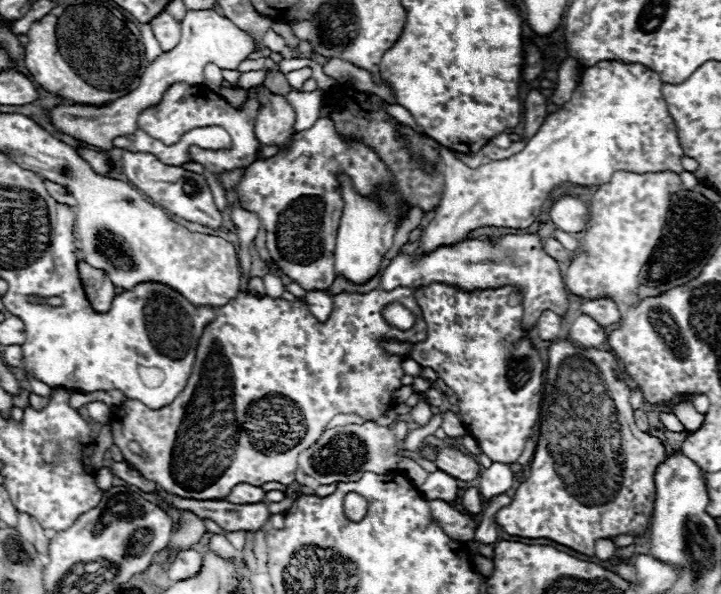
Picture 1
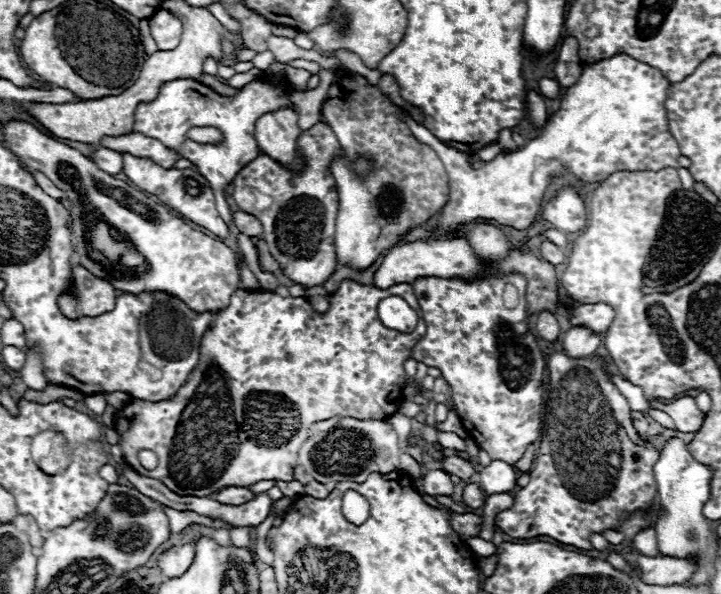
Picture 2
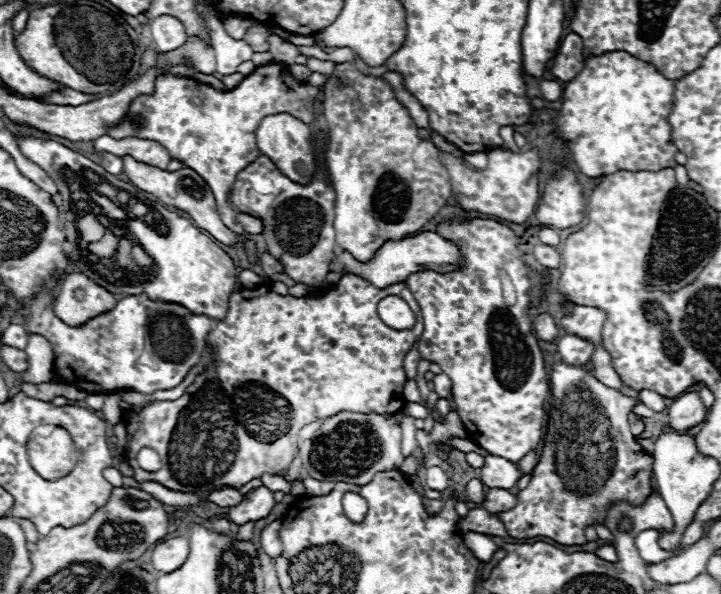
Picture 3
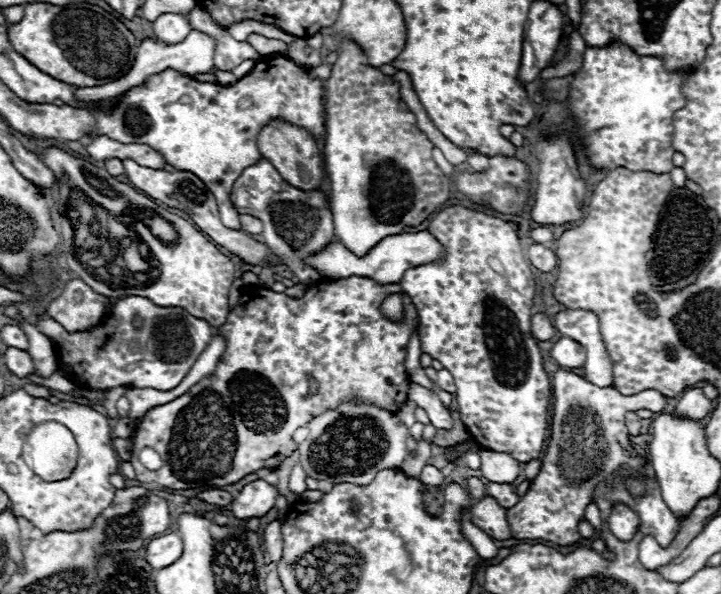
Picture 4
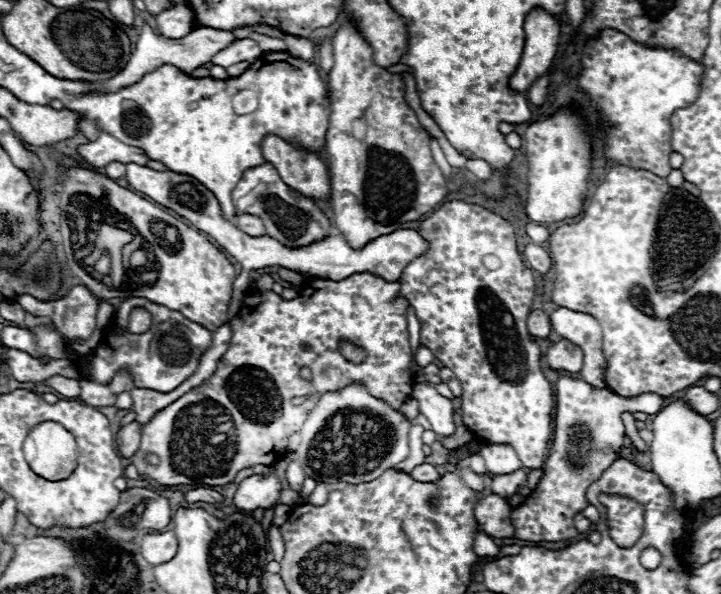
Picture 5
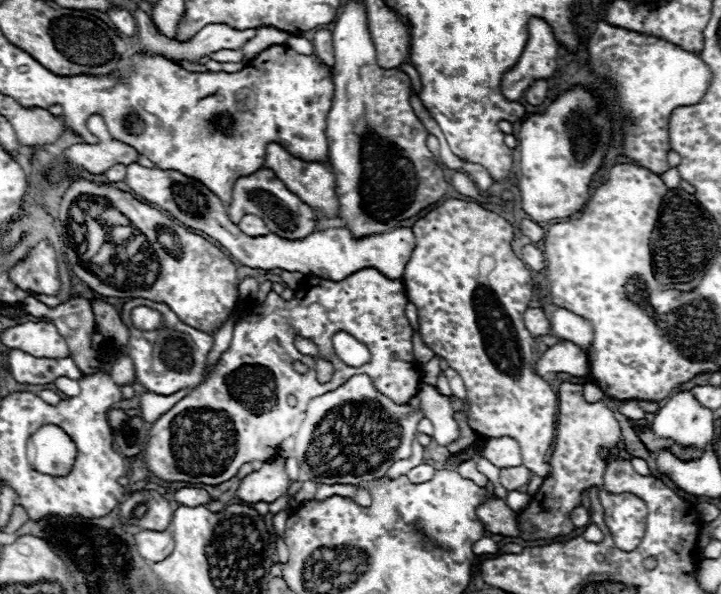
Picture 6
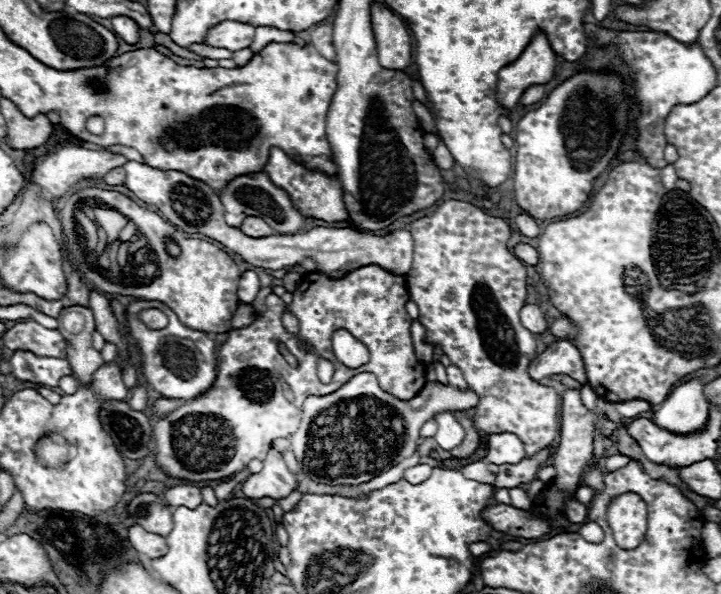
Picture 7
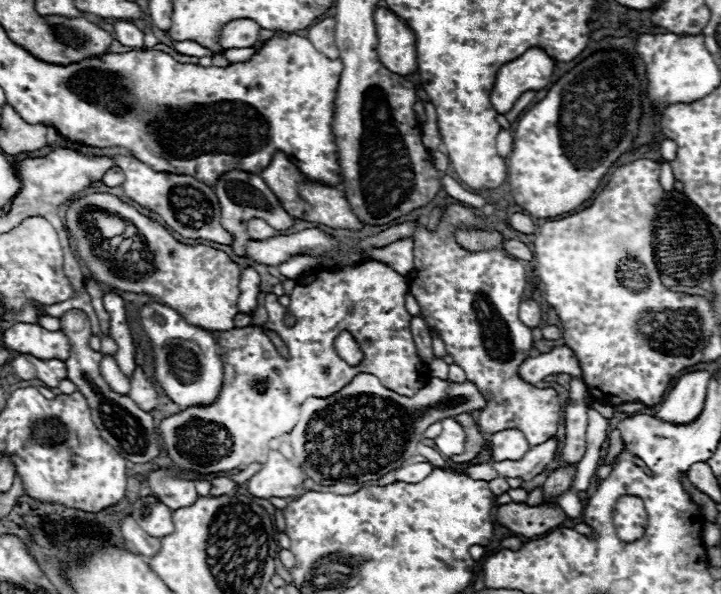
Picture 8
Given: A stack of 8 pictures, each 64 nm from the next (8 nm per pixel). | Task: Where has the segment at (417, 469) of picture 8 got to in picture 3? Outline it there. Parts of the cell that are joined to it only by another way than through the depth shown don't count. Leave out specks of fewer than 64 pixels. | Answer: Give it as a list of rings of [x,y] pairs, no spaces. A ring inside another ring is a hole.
[[[432,466],[432,468],[426,470],[426,480],[424,480],[424,484],[426,484],[430,490],[440,490],[440,492],[444,492],[444,490],[448,488],[448,476],[446,476],[446,472],[444,472],[442,468]]]

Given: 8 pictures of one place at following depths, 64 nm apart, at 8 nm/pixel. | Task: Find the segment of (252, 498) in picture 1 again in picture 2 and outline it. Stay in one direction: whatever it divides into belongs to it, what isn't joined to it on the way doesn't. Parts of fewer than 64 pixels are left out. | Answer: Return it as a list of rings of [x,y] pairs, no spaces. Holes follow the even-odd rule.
[[[230,486],[222,492],[218,492],[216,496],[212,496],[214,500],[220,500],[222,504],[232,504],[232,506],[238,506],[238,504],[244,504],[248,500],[252,500],[256,496],[256,492],[252,492],[250,488],[246,486]]]

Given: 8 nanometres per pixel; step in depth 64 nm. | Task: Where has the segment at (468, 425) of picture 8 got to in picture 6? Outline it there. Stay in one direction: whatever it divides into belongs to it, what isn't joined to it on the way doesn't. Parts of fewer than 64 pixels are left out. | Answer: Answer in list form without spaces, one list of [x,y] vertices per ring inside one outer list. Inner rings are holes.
[[[456,412],[456,414],[454,414],[454,420],[456,420],[458,426],[460,426],[460,438],[454,440],[452,444],[448,444],[448,450],[450,450],[452,454],[454,454],[454,452],[460,452],[460,450],[464,450],[464,448],[468,448],[468,446],[472,446],[472,444],[476,442],[476,438],[478,438],[478,434],[472,432],[472,428],[468,426],[466,416],[464,416],[462,412]]]

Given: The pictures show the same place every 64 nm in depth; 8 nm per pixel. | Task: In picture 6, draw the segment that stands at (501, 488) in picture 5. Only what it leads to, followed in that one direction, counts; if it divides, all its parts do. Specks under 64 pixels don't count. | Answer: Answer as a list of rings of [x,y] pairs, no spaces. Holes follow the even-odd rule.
[[[520,466],[520,468],[502,468],[500,470],[500,484],[508,492],[512,492],[512,490],[518,490],[520,486],[528,484],[530,476],[532,476],[532,472],[528,468],[524,468],[524,466]]]

